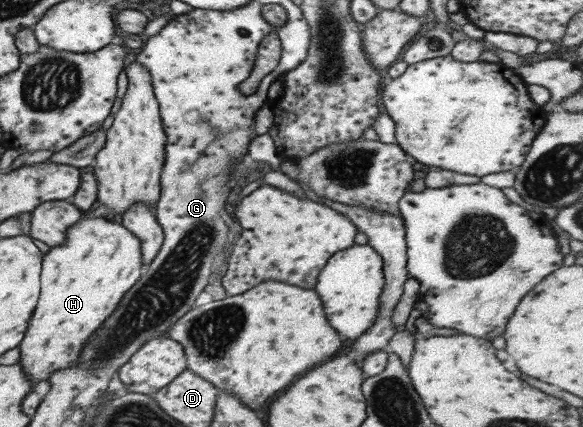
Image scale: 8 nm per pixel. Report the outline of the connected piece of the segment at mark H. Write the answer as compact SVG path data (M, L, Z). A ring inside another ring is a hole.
M88 209L82 212L79 222L69 226L63 244L42 254L37 306L18 344L18 362L31 387L48 380L55 370L75 366L85 340L111 316L125 292L141 276L144 267L139 243L111 217Z

